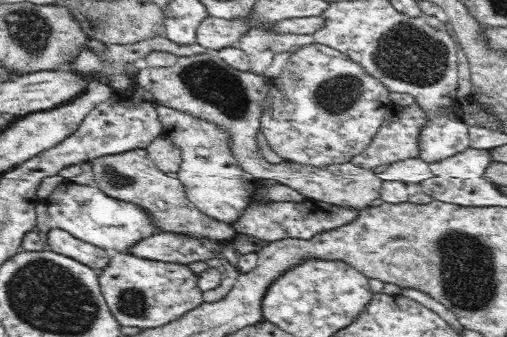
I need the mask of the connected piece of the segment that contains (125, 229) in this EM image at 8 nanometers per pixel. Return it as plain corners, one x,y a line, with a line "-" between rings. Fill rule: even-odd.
64,181
51,192
50,196
44,202
47,204
48,211
50,211
51,221
55,228
64,230
66,233
72,235
72,237
78,238
78,240
99,246
111,254
126,253
127,248
134,246
136,242
140,242
144,238
150,238
155,236
156,233
162,232
156,229
154,221
138,205
112,198
108,194
103,193
97,186
81,186
71,181

